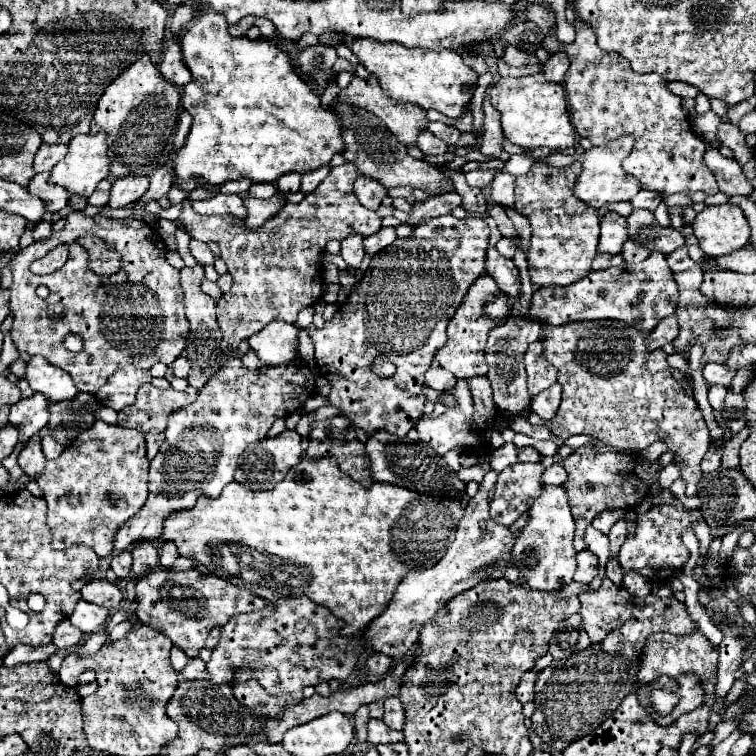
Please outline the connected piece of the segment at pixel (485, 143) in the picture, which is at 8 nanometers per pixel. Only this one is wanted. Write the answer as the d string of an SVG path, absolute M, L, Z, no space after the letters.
M484 99L484 133L480 137L480 153L488 159L498 159L504 149L504 133L500 125L500 113L490 105L490 99Z

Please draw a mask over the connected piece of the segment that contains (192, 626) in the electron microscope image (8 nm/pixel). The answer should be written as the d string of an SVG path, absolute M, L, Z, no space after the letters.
M170 569L152 571L136 581L136 597L136 619L164 633L174 645L184 649L190 659L198 657L210 629L226 625L226 621L238 613L258 611L266 605L262 597L256 597L250 591L236 587L234 583L212 573L202 575L196 569L180 573Z

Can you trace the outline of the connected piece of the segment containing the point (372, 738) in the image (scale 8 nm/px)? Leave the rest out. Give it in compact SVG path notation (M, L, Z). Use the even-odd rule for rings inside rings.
M368 719L366 729L368 729L366 741L372 743L372 745L404 741L404 733L402 733L402 731L392 731L392 729L388 729L388 725L386 725L382 719Z

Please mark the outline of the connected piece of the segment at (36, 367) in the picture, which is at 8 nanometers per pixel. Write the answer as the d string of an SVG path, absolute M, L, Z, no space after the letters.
M32 357L26 365L26 381L30 387L38 393L42 393L48 401L60 403L60 401L72 401L78 395L78 389L72 381L72 377L54 365L50 365L44 357Z

